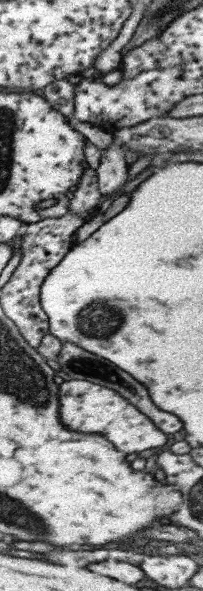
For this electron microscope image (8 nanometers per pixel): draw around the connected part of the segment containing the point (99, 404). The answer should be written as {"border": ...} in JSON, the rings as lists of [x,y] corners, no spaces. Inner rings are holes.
{"border":[[[70,380],[60,386],[60,416],[62,424],[66,424],[70,430],[102,434],[124,454],[158,448],[168,440],[166,434],[158,430],[148,416],[128,404],[118,392],[108,390],[105,386],[90,384],[86,380]]]}

